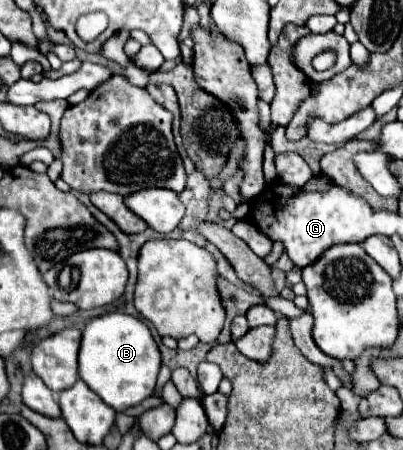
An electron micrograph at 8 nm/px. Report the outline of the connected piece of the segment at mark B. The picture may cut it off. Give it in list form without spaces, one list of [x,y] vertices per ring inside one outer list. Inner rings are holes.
[[[108,312],[92,318],[82,330],[78,350],[78,374],[108,406],[122,412],[154,394],[162,358],[144,322],[124,312]]]

